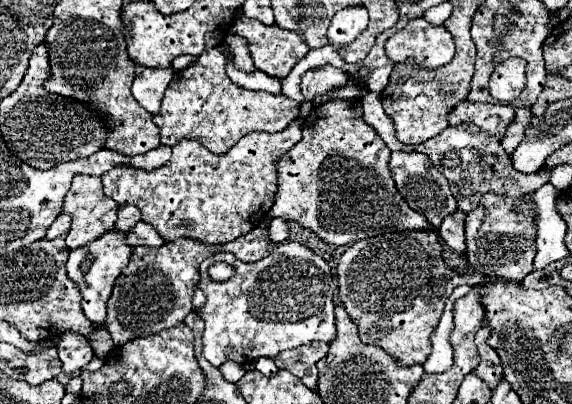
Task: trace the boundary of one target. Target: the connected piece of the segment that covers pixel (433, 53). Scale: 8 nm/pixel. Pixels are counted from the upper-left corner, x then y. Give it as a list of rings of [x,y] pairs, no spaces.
[[[416,18],[388,38],[386,54],[392,62],[414,58],[422,68],[438,68],[454,56],[452,36],[444,26],[430,26],[424,18]]]

